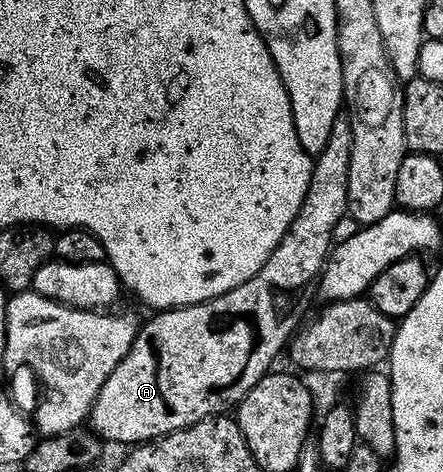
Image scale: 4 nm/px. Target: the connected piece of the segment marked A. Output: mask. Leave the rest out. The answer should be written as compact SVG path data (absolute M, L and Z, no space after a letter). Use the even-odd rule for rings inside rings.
M340 116L336 118L333 128L329 132L329 140L314 159L309 188L305 192L305 200L301 204L301 208L297 212L293 224L287 229L287 234L277 244L277 248L269 256L269 260L265 262L248 282L237 284L237 288L233 288L229 292L225 292L208 302L198 302L192 306L176 306L169 310L160 310L152 313L152 318L147 323L144 321L140 325L139 333L136 334L129 352L123 357L121 364L117 364L117 368L113 372L109 372L109 380L105 380L105 384L101 386L101 392L97 392L97 400L91 406L91 413L89 415L90 429L94 430L103 439L104 443L131 442L127 444L142 444L153 442L157 438L164 438L166 434L172 434L178 430L189 428L198 422L204 422L207 418L226 415L228 412L234 411L238 407L240 400L249 392L249 388L253 388L253 384L257 384L257 380L265 377L272 367L274 367L271 365L274 364L275 357L282 350L284 353L285 347L290 343L293 335L300 329L301 323L304 321L303 313L306 312L307 305L311 302L311 297L313 299L316 297L319 276L323 273L323 265L327 263L327 255L333 249L331 233L334 230L334 225L348 213L347 177L349 176L349 160L351 159L351 149L353 148L351 123L352 119L350 117Z

